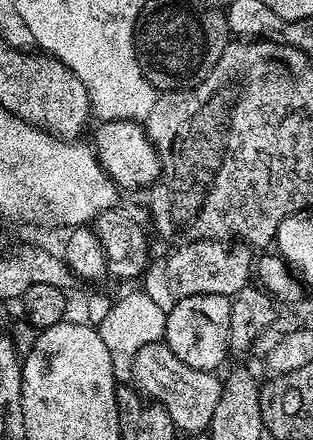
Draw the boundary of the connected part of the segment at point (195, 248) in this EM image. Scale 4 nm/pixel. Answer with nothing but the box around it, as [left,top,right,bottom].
[165,239,255,297]

